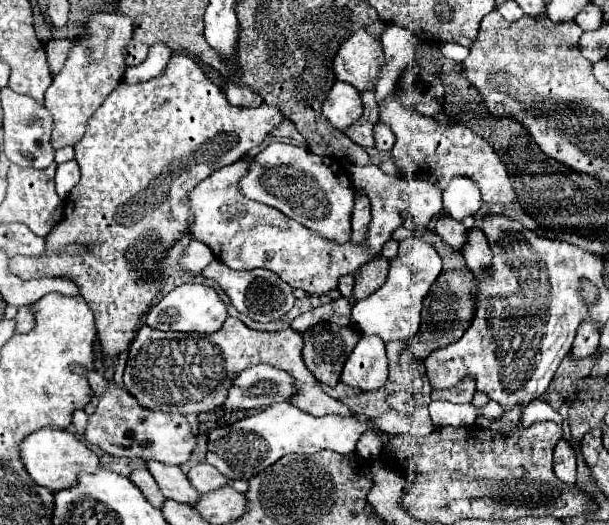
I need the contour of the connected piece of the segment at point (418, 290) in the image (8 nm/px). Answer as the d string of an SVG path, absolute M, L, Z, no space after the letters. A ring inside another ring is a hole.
M409 236L399 242L397 260L391 262L387 282L373 296L358 301L351 311L351 325L363 334L375 334L385 342L391 340L409 340L417 334L421 324L423 298L429 292L431 284L441 274L441 258L435 248L421 238Z

